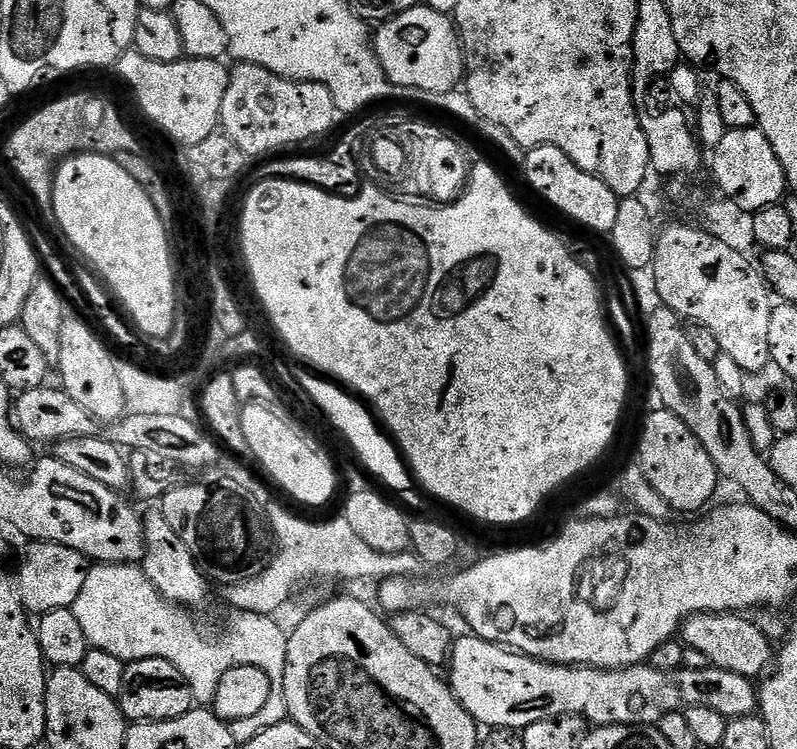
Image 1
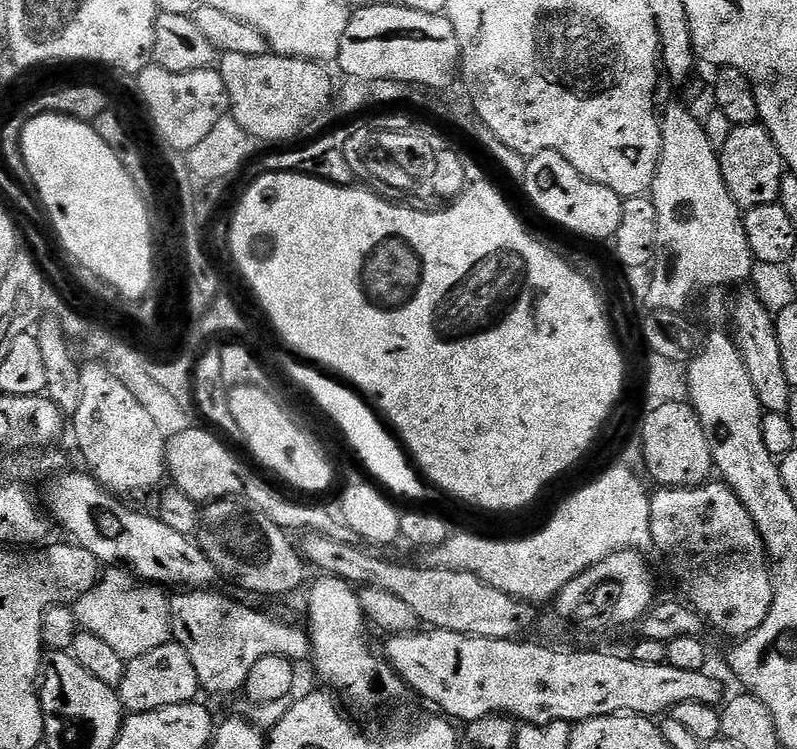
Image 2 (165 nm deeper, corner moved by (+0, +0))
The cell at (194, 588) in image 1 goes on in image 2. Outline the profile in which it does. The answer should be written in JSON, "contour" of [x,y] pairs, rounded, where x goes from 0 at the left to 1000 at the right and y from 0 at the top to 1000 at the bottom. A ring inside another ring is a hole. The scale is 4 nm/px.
{"contour":[[[231,788],[213,801],[216,854],[238,873],[238,884],[243,884],[243,895],[248,895],[251,917],[257,925],[267,924],[271,929],[300,925],[309,905],[314,905],[314,895],[335,876],[353,876],[375,884],[393,874],[388,845],[380,837],[365,838],[271,789]]]}

